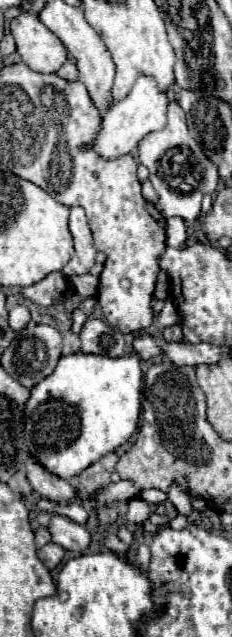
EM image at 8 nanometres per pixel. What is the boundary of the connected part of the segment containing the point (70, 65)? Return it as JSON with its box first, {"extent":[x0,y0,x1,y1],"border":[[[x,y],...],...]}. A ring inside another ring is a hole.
{"extent":[57,58,77,82],"border":[[[69,58],[69,60],[59,68],[57,76],[61,76],[63,80],[69,80],[69,82],[77,80],[77,66],[75,66],[75,62]]]}

